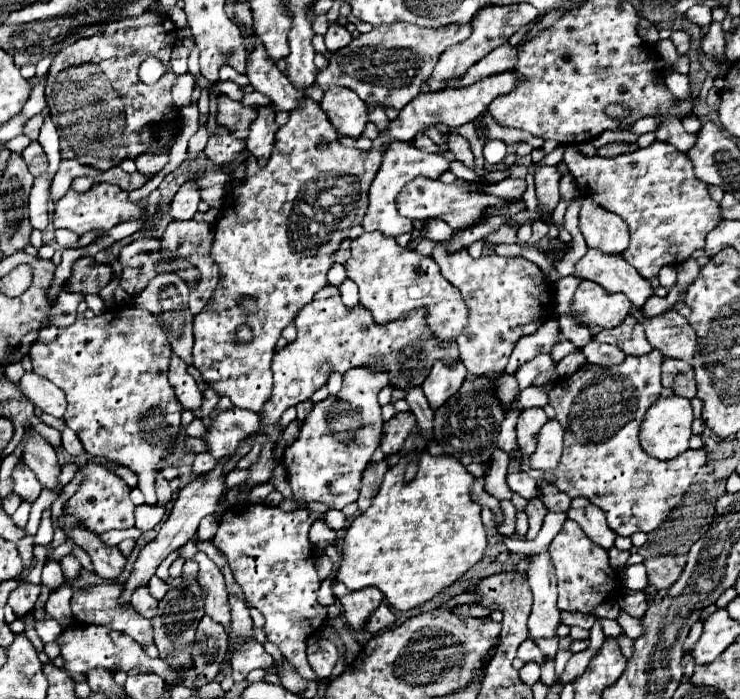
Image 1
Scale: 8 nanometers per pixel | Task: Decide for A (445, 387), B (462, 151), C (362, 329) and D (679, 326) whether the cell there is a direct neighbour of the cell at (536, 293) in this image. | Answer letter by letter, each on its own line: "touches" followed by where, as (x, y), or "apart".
A: touches (464, 367)
B: apart
C: touches (458, 349)
D: apart

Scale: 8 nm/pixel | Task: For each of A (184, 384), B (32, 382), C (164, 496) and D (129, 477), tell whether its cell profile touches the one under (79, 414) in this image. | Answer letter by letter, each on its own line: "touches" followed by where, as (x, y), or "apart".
A: touches (170, 383)
B: touches (56, 386)
C: touches (155, 489)
D: touches (127, 467)

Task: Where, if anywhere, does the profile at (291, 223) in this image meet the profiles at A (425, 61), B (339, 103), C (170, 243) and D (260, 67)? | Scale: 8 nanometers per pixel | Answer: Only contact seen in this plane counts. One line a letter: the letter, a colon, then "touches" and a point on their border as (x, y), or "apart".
A: touches (410, 101)
B: touches (328, 118)
C: touches (218, 272)
D: touches (298, 105)

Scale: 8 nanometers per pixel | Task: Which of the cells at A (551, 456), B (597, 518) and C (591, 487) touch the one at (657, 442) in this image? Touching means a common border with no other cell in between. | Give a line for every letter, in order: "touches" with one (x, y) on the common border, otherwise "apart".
A: apart
B: apart
C: touches (640, 443)

